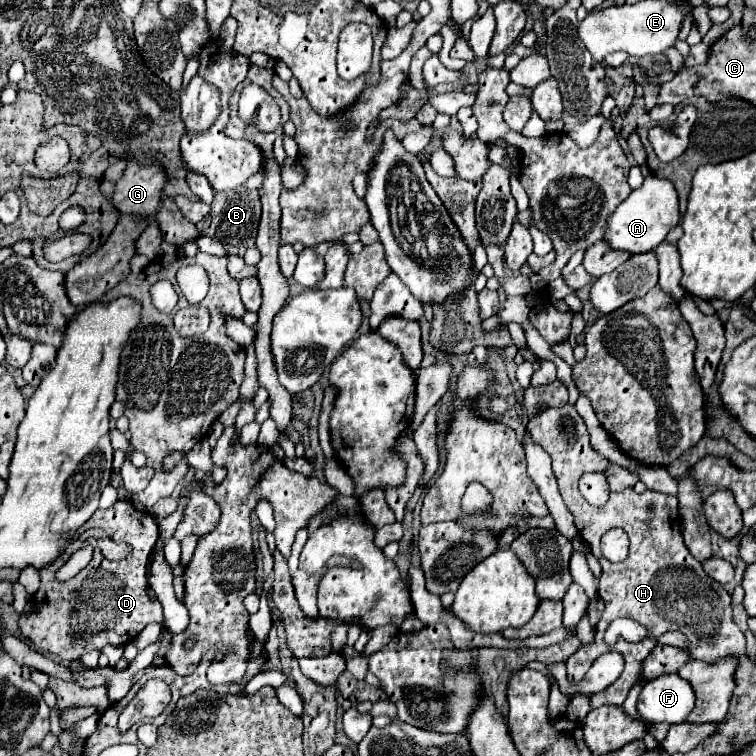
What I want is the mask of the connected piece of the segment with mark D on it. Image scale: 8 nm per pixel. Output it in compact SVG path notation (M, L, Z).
M116 501L110 509L98 509L78 531L100 527L116 543L130 543L132 551L120 561L106 561L100 549L84 571L74 579L56 581L54 573L64 565L62 557L48 569L40 571L40 591L34 595L36 613L20 617L22 633L36 645L36 649L50 651L60 659L80 659L86 651L102 649L106 645L130 643L148 623L162 621L160 601L148 599L148 559L158 541L158 525L148 513L134 509L130 501Z

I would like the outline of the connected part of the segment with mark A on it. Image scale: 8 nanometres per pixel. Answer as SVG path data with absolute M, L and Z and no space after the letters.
M654 175L644 179L644 185L628 195L624 203L608 217L608 227L604 233L604 243L614 251L628 251L628 253L648 253L652 247L660 245L668 231L680 223L678 213L678 195L674 185L668 179L656 179Z

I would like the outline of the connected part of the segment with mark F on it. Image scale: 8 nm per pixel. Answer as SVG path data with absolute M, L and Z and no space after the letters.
M676 673L648 681L638 697L638 713L648 723L682 723L694 707L694 691Z

